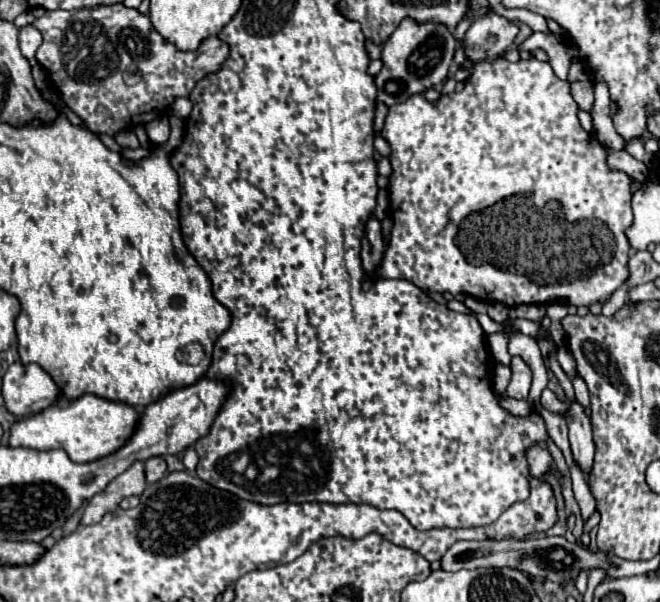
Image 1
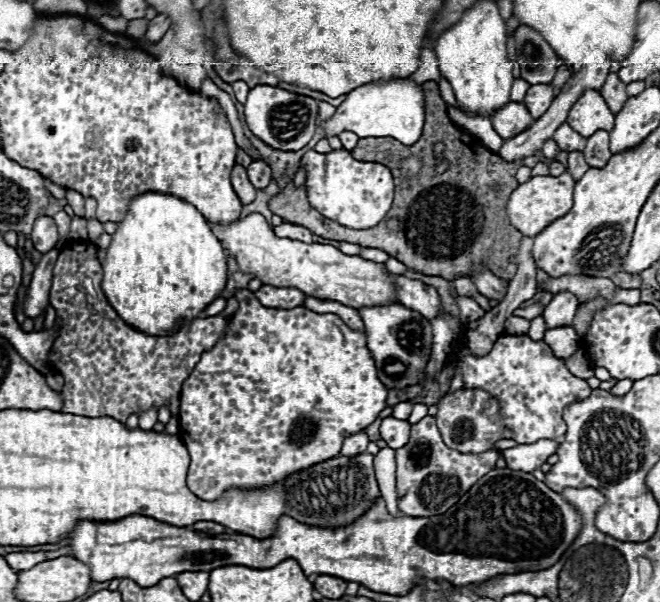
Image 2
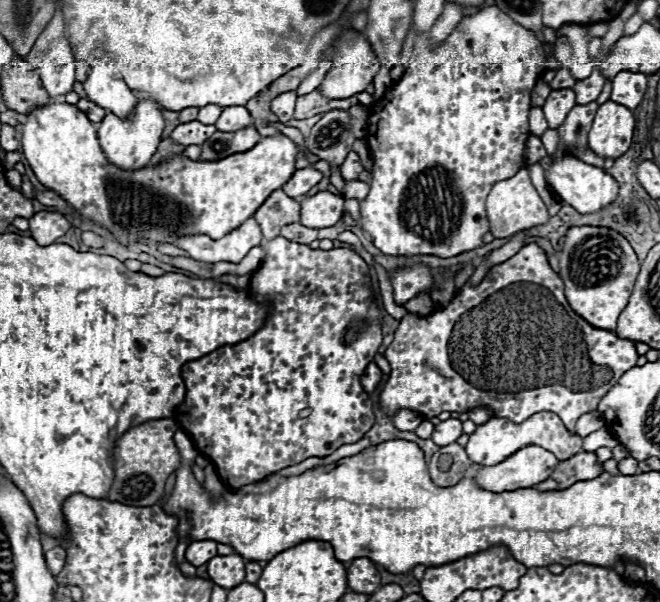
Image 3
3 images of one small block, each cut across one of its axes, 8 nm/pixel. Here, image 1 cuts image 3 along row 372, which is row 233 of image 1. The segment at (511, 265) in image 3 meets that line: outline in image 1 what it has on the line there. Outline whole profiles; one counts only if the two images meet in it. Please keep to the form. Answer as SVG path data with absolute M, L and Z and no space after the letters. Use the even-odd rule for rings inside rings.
M498 58L494 66L472 66L472 76L466 82L462 92L444 94L438 102L428 102L422 94L410 96L402 104L394 104L388 110L382 136L392 146L392 176L390 176L390 202L392 202L392 220L394 228L390 232L388 246L380 266L374 270L374 278L404 278L416 284L424 292L452 292L452 294L470 294L482 302L502 302L506 306L518 304L548 304L556 300L566 300L574 306L590 306L594 302L608 302L616 288L628 278L628 252L630 244L626 242L626 226L632 218L632 190L630 176L608 166L606 148L590 134L584 132L578 120L578 104L570 94L570 82L560 80L548 62L536 58L520 60L516 64L506 58ZM512 198L512 200L510 200ZM500 200L506 200L506 206L494 206ZM560 202L560 204L554 204ZM582 218L594 218L598 222L578 222ZM586 256L586 262L584 262Z

